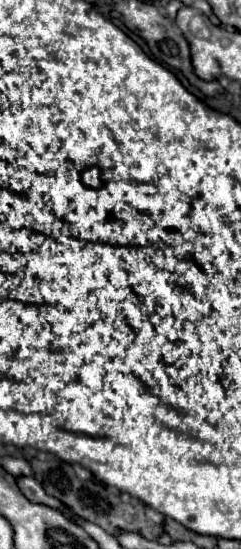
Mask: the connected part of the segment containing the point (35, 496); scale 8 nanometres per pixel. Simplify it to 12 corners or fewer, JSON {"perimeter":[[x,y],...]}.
{"perimeter":[[33,477],[17,479],[19,489],[29,501],[59,511],[61,501],[43,491]]}

